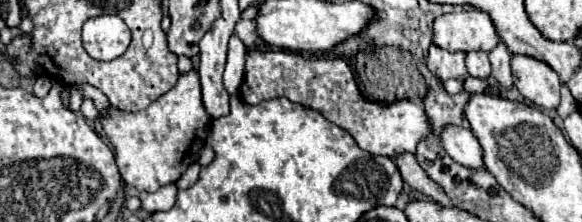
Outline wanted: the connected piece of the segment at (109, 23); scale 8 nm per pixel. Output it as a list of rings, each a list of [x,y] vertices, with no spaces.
[[[95,16],[83,24],[83,48],[96,60],[113,60],[131,44],[131,32],[119,16]]]

